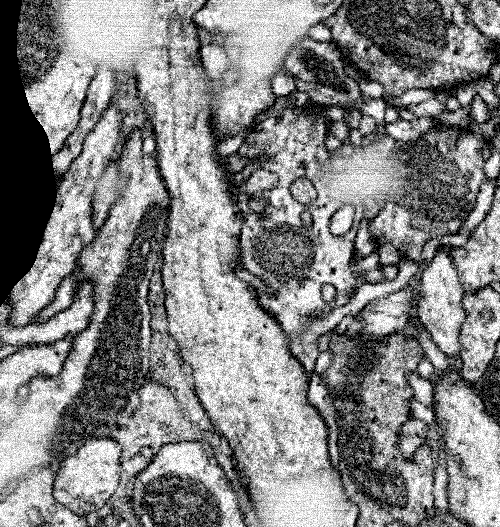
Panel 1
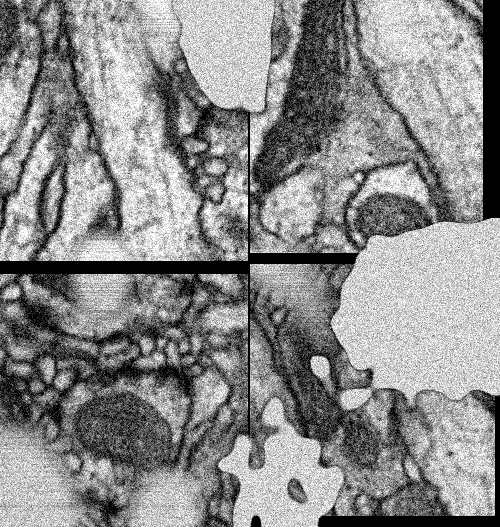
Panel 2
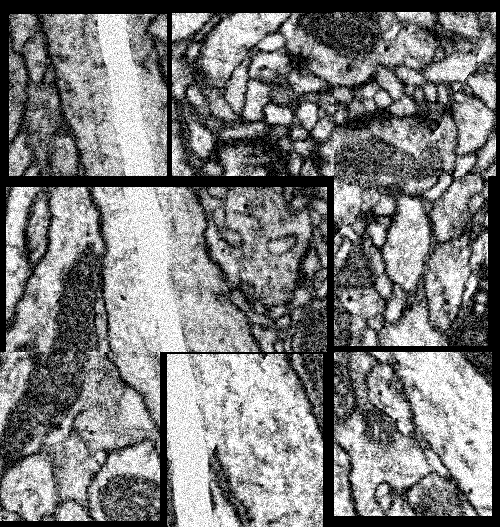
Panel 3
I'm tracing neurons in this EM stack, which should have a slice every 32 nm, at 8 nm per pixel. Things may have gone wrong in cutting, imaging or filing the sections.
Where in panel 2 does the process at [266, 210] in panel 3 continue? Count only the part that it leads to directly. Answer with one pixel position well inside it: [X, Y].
[237, 231]

